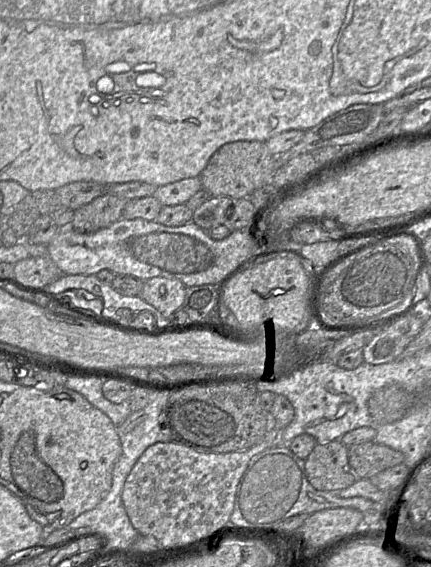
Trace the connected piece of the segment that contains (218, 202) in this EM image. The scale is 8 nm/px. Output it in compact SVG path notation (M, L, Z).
M214 196L193 211L192 222L208 232L226 222L237 200L228 196Z

